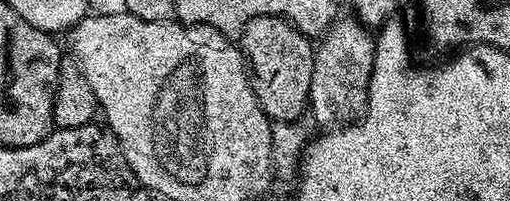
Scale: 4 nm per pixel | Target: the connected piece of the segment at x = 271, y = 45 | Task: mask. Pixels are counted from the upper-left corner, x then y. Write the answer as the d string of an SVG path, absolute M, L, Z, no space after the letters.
M257 16L248 22L240 37L242 55L248 65L250 85L256 98L271 121L293 121L299 119L307 111L312 86L312 66L314 65L314 49L311 37L289 24L282 16Z

